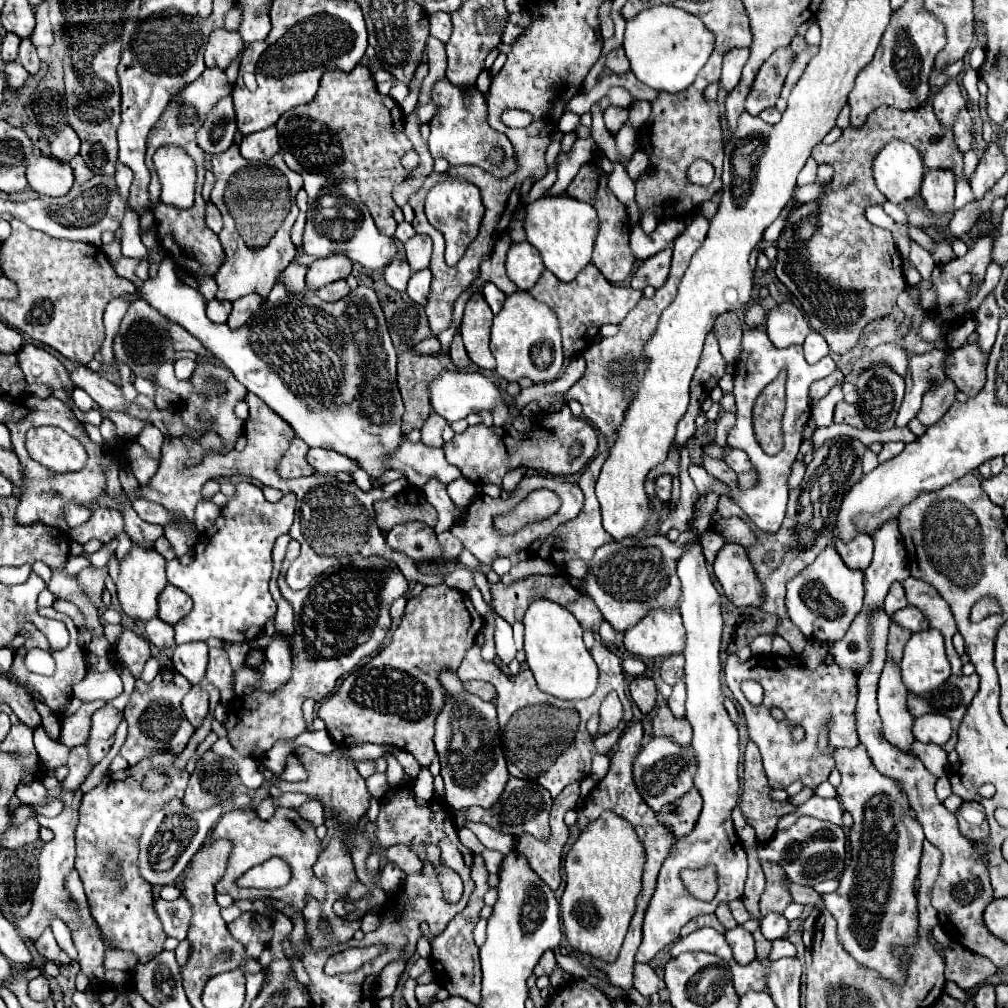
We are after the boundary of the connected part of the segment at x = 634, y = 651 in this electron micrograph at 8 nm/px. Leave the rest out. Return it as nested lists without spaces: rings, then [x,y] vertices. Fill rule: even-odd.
[[[653,610],[651,614],[647,614],[647,618],[643,618],[643,622],[639,622],[639,626],[633,626],[625,632],[623,646],[631,656],[639,658],[665,658],[673,654],[683,654],[685,628],[681,622],[681,614],[677,610]]]

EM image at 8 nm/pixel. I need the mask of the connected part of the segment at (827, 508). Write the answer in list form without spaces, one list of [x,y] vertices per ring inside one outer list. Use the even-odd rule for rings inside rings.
[[[837,438],[825,442],[825,446],[817,450],[813,462],[807,466],[801,486],[789,490],[791,498],[787,504],[783,526],[775,534],[757,530],[753,526],[753,532],[757,534],[757,544],[751,546],[747,554],[759,580],[765,586],[765,602],[761,610],[779,616],[781,620],[787,618],[785,584],[791,578],[795,578],[795,574],[799,574],[803,568],[807,568],[813,562],[813,558],[833,542],[831,530],[835,528],[835,514],[839,512],[839,502],[843,502],[847,490],[863,478],[861,470],[863,452],[865,446],[855,438]]]

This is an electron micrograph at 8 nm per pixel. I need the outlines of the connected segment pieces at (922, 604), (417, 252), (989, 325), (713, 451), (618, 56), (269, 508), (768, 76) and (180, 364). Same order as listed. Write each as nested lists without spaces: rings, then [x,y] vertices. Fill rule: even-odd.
[[[917,578],[903,580],[903,588],[907,594],[907,602],[911,606],[917,606],[929,618],[929,626],[939,630],[945,636],[945,650],[951,662],[951,672],[961,674],[961,660],[951,644],[951,636],[957,632],[957,628],[955,628],[955,620],[947,602],[939,596],[939,592],[933,586]]]
[[[415,234],[405,244],[405,252],[407,252],[407,262],[409,262],[413,272],[419,272],[419,270],[427,268],[429,266],[429,258],[431,258],[431,238]]]
[[[993,292],[987,294],[987,298],[975,310],[975,320],[977,320],[977,332],[979,332],[979,342],[977,344],[981,346],[983,352],[989,352],[993,342],[995,342],[999,320],[1001,320],[1001,310],[995,302]]]
[[[717,442],[705,444],[705,446],[703,446],[703,458],[705,458],[705,456],[709,456],[709,458],[723,458],[725,450],[729,450],[729,446],[723,448],[723,446],[719,446]]]
[[[622,47],[609,54],[609,58],[607,58],[607,68],[615,73],[624,73],[630,70],[630,63],[627,62]]]
[[[239,482],[237,496],[221,510],[215,526],[201,534],[193,550],[193,562],[185,565],[177,558],[166,562],[168,583],[189,594],[193,600],[193,610],[175,624],[177,644],[209,638],[233,644],[247,642],[247,634],[251,632],[249,628],[253,628],[253,638],[257,638],[265,622],[277,612],[275,600],[269,592],[273,570],[271,548],[277,536],[289,532],[293,512],[295,498],[291,498],[291,494],[283,496],[277,504],[271,504],[265,500],[261,488],[249,482]]]
[[[779,48],[761,66],[761,70],[755,78],[753,90],[745,102],[745,108],[751,116],[757,116],[761,110],[775,106],[775,102],[781,94],[785,76],[793,64],[793,58],[795,58],[795,54],[791,52],[791,48]]]
[[[181,358],[181,360],[177,360],[175,362],[175,376],[179,378],[179,380],[189,380],[191,378],[191,374],[193,374],[193,370],[195,370],[195,360],[189,360],[189,358]]]

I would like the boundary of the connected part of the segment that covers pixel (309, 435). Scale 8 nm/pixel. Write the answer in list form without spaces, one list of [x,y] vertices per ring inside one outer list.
[[[169,256],[163,258],[159,276],[153,280],[149,278],[143,284],[139,296],[145,298],[165,318],[181,324],[187,332],[199,338],[203,346],[217,360],[221,360],[249,392],[257,394],[271,410],[285,418],[307,446],[335,450],[355,460],[359,468],[371,476],[373,488],[383,486],[381,476],[389,470],[389,458],[403,442],[403,400],[397,388],[395,348],[391,344],[387,322],[373,288],[359,286],[351,290],[341,302],[323,302],[317,298],[317,294],[307,292],[305,298],[259,310],[247,326],[235,332],[231,332],[227,324],[213,324],[205,316],[207,300],[195,288],[177,280],[175,264]]]

